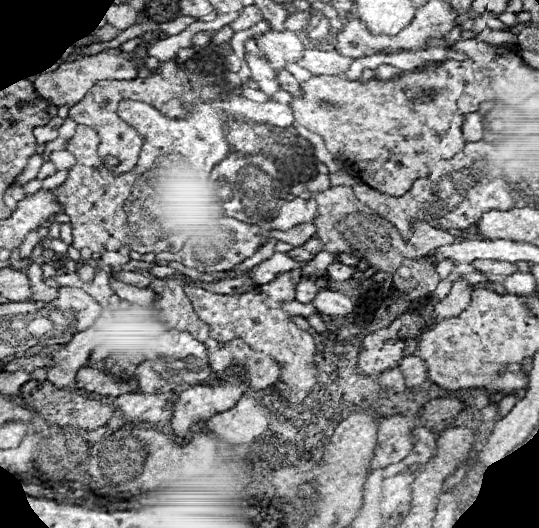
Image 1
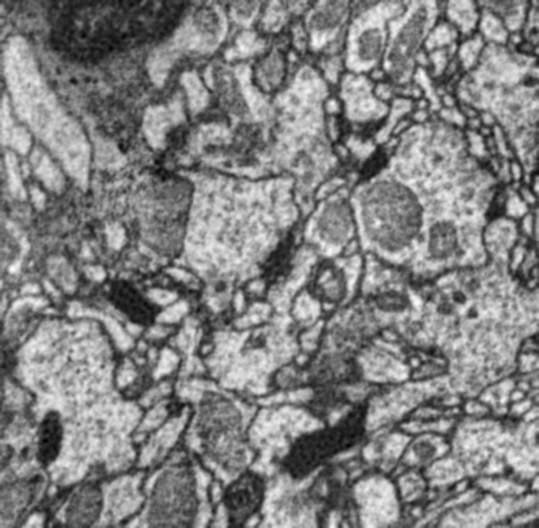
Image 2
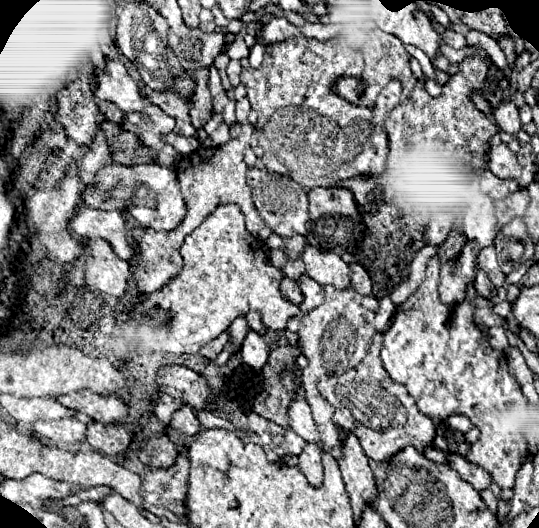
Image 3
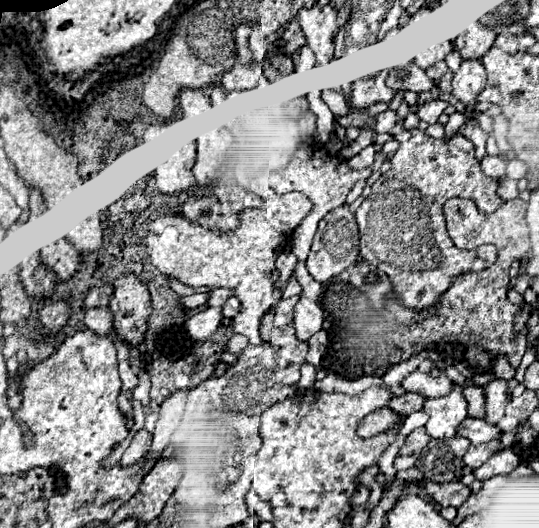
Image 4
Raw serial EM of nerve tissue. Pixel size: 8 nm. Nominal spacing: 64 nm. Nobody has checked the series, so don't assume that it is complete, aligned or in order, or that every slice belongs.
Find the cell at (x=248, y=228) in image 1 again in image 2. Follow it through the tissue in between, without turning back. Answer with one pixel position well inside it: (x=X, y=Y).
(x=331, y=228)

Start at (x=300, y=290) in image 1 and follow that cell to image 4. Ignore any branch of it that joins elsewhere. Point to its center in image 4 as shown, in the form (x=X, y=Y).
(x=232, y=307)

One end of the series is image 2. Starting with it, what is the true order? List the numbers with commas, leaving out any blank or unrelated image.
2, 3, 4, 1

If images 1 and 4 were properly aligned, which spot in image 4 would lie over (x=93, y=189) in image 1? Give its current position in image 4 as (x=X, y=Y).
(x=449, y=176)

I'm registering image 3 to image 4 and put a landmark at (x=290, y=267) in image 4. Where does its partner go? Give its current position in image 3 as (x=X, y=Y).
(x=276, y=255)

